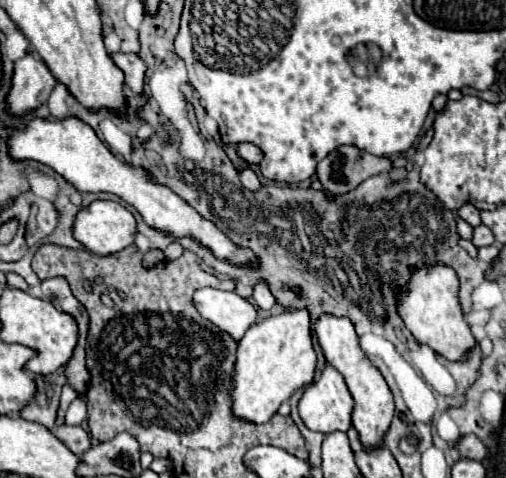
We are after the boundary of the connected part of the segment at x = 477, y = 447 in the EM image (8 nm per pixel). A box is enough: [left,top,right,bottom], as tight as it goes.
[457,435,489,461]

